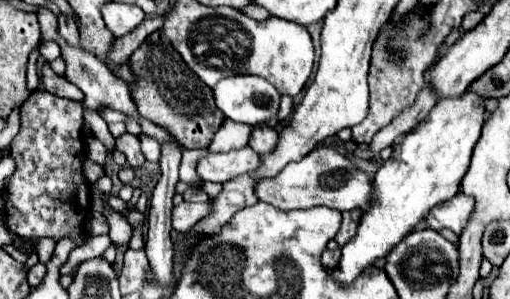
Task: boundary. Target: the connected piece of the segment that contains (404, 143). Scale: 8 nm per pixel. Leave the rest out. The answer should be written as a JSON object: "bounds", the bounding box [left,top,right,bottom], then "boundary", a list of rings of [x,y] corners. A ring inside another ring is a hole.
{"bounds":[329,91,485,283],"boundary":[[[465,91],[459,97],[445,97],[437,101],[437,105],[429,111],[425,121],[421,121],[415,127],[415,131],[403,135],[399,141],[393,143],[391,157],[379,167],[373,181],[375,185],[373,207],[367,213],[363,213],[357,235],[345,247],[341,247],[341,259],[337,267],[329,271],[329,275],[335,281],[351,283],[353,279],[357,279],[357,275],[361,275],[365,267],[373,265],[379,257],[387,257],[393,245],[399,243],[407,233],[411,233],[413,225],[419,223],[437,203],[443,203],[445,199],[451,199],[453,195],[457,195],[459,183],[469,169],[473,147],[481,135],[483,115],[485,115],[485,99],[481,99],[479,95],[473,95],[473,91]]]}

